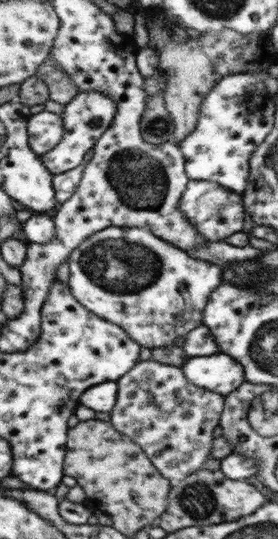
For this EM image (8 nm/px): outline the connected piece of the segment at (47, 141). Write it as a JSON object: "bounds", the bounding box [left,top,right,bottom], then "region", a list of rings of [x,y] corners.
{"bounds":[27,111,64,155],"region":[[[41,111],[31,114],[27,122],[28,144],[38,155],[46,155],[64,136],[64,121],[58,114]]]}

